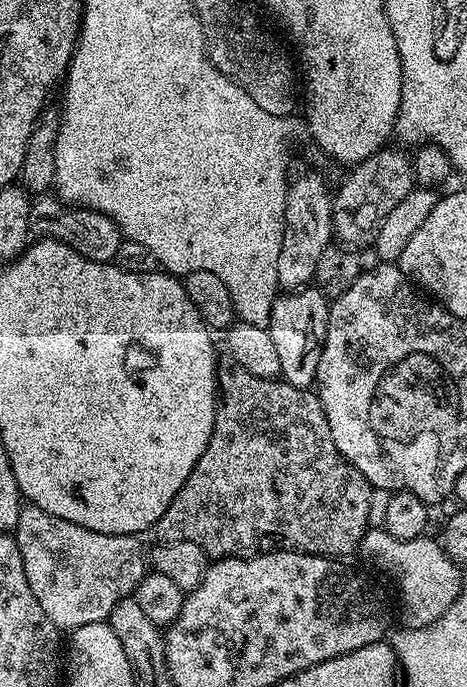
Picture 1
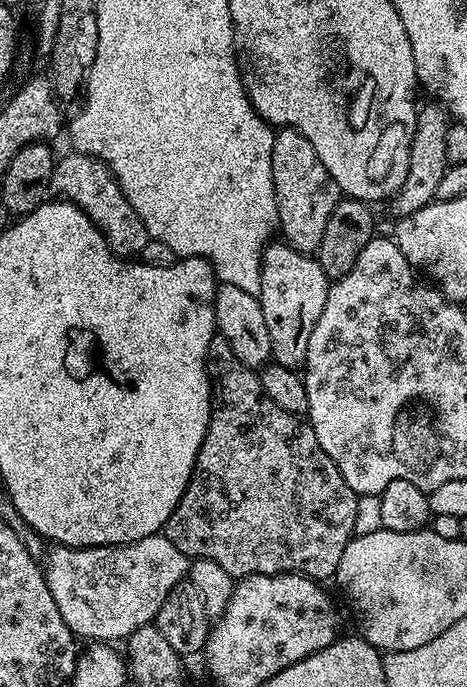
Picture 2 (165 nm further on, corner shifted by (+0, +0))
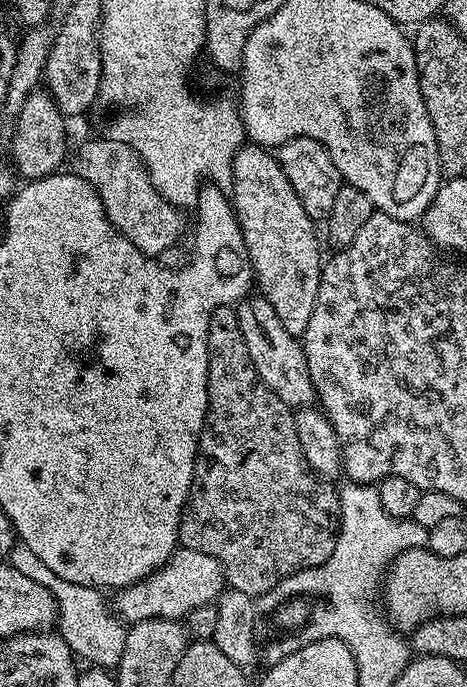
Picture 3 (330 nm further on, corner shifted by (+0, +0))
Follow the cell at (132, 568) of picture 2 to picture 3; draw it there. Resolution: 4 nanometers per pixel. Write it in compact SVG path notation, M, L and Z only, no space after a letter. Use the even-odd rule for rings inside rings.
M177 547L161 568L138 583L119 589L115 593L114 608L120 619L129 625L137 624L139 620L180 620L195 608L209 607L225 588L222 566L210 558L210 554Z

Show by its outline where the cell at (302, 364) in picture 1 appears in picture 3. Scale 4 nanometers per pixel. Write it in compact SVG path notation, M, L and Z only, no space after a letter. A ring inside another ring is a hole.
M248 142L234 154L230 208L236 213L246 242L259 295L274 306L274 314L292 336L303 337L306 326L310 326L310 314L314 314L314 298L318 298L320 240L316 237L317 225L306 214L279 159L269 149Z

